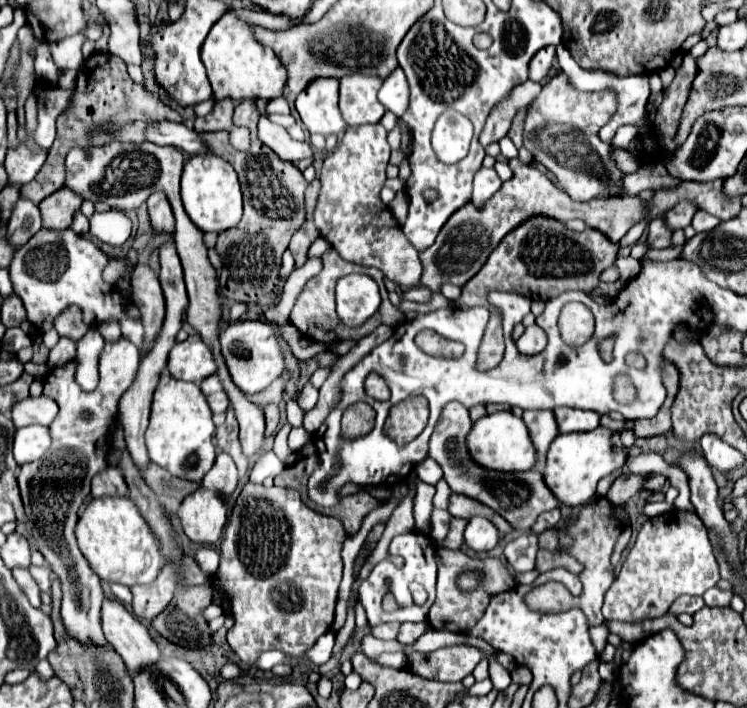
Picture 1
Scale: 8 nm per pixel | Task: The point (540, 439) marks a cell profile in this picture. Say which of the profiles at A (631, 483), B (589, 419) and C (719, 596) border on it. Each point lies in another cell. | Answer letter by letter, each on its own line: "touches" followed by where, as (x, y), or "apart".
A: apart
B: touches (556, 421)
C: apart

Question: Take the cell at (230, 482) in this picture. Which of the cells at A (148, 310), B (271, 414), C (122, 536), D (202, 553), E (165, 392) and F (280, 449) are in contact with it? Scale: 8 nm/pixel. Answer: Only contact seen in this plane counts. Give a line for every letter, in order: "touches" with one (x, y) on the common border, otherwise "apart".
A: apart
B: apart
C: apart
D: apart
E: touches (210, 467)
F: apart

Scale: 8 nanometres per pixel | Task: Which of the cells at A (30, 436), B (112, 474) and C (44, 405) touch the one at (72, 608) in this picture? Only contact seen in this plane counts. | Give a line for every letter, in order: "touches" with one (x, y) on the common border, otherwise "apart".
A: touches (44, 453)
B: touches (92, 479)
C: touches (56, 404)

